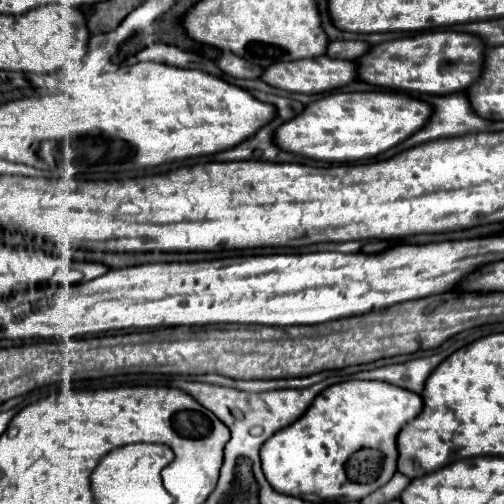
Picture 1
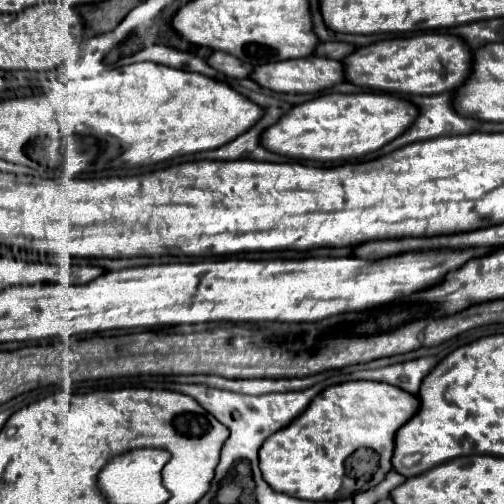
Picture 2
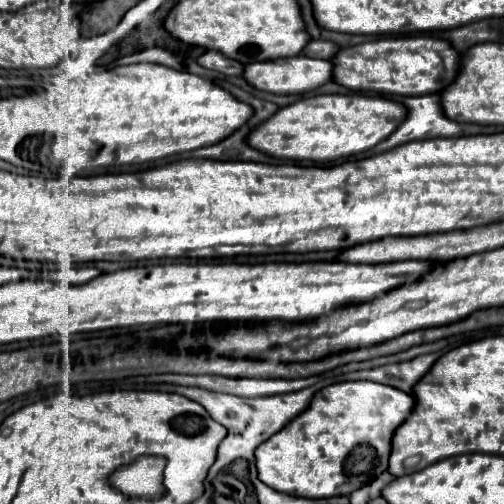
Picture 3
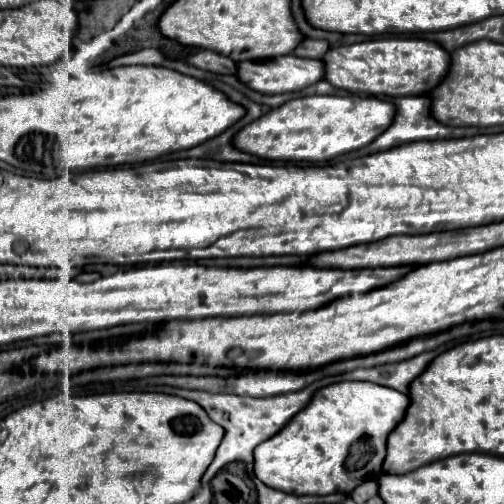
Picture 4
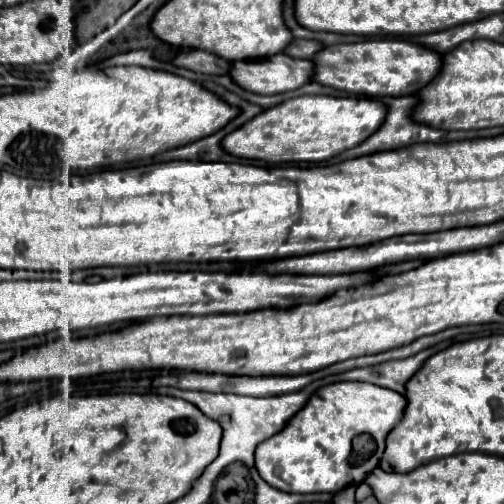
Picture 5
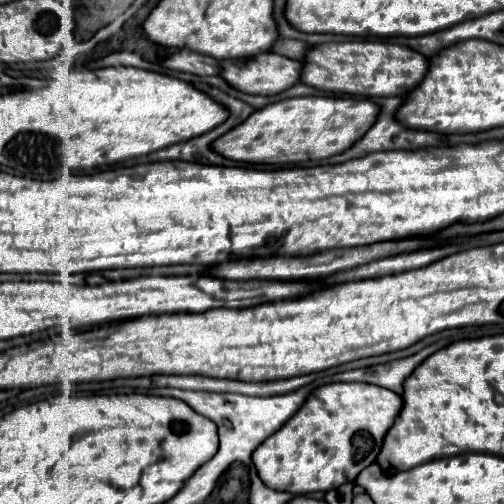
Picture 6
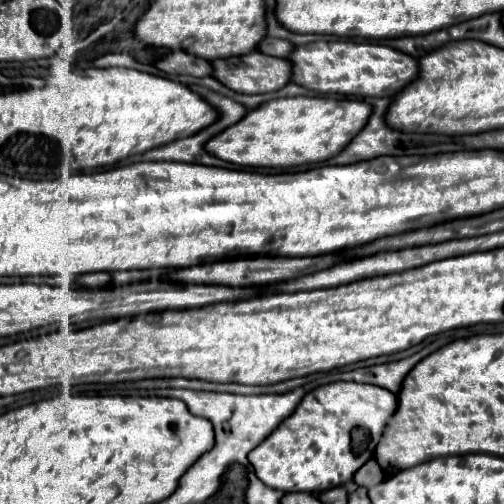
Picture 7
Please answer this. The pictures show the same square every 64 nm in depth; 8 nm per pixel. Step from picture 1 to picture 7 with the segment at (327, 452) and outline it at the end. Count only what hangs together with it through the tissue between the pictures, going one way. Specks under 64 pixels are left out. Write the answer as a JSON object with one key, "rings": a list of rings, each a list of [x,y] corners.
{"rings":[[[334,382],[304,396],[292,416],[284,420],[250,454],[256,476],[282,492],[324,492],[342,486],[374,458],[376,444],[398,408],[398,398],[372,384]]]}

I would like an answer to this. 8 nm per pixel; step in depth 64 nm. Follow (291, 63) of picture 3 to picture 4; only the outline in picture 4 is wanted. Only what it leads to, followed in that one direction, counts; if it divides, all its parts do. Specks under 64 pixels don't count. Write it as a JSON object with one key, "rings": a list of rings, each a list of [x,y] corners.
{"rings":[[[294,54],[288,56],[276,56],[266,62],[240,62],[238,64],[238,78],[252,90],[262,94],[284,94],[284,92],[298,92],[302,88],[308,88],[324,78],[324,62],[322,60],[310,60],[310,58],[298,58]]]}

